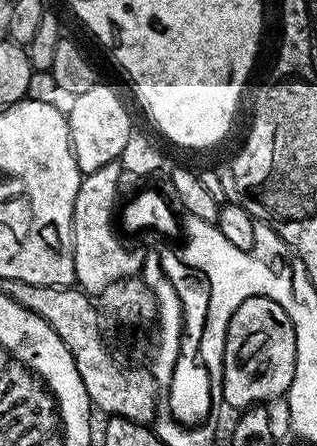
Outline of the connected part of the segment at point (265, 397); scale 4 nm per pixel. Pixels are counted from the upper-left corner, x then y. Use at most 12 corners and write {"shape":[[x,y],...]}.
{"shape":[[268,297],[236,309],[223,347],[234,411],[285,398],[291,319]]}

